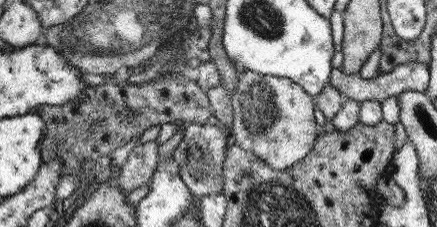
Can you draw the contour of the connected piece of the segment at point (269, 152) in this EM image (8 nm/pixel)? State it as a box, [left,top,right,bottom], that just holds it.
[230,70,320,168]

